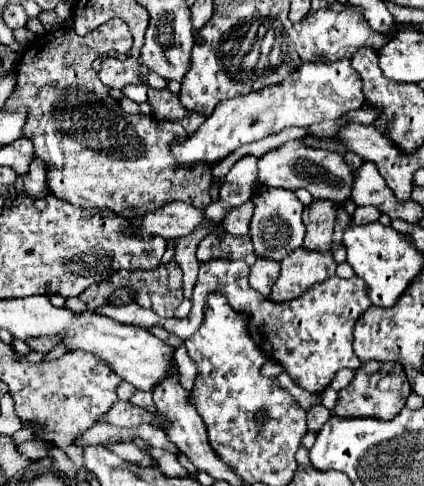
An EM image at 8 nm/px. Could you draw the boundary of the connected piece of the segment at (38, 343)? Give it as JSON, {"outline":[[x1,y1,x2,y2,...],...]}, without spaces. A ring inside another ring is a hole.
{"outline":[[37,336,36,338,29,338,27,344,33,350,41,350,41,352,49,352,56,346,61,336]]}

